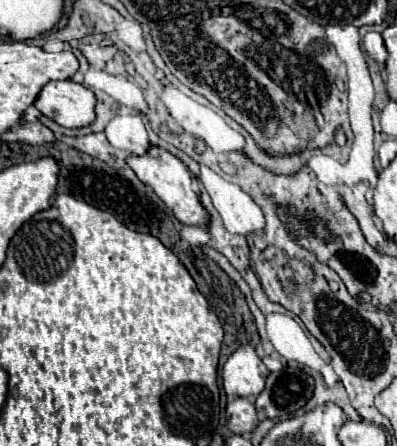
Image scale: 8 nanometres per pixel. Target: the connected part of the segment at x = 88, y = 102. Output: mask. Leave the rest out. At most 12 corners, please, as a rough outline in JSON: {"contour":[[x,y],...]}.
{"contour":[[49,81],[33,105],[61,127],[95,121],[93,91]]}

